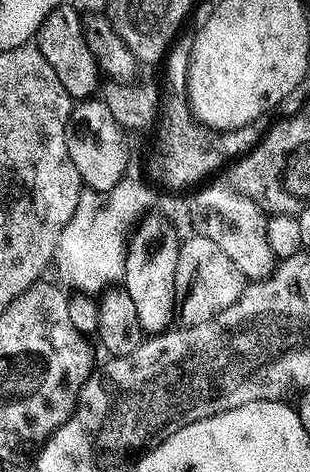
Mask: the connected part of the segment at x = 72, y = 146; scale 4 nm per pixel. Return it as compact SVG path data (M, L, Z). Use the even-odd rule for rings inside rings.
M90 98L74 103L73 113L69 116L69 125L65 131L67 134L67 154L71 162L75 162L75 170L79 170L81 183L86 189L94 192L106 192L117 185L120 180L126 179L125 167L129 164L129 148L125 145L126 129L111 118L111 110L107 110L104 99Z

